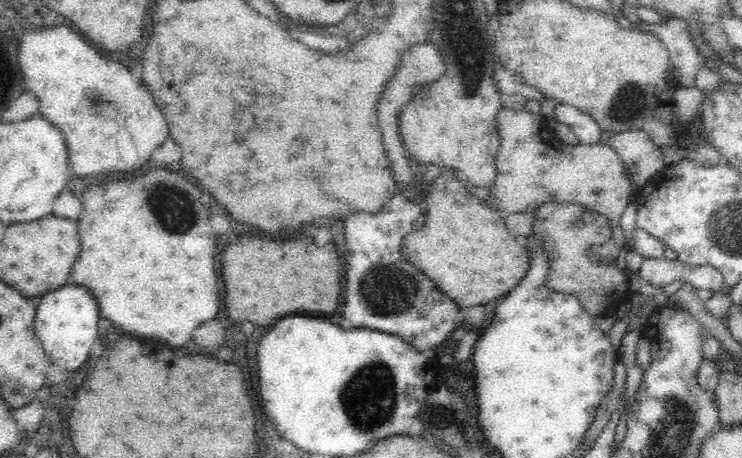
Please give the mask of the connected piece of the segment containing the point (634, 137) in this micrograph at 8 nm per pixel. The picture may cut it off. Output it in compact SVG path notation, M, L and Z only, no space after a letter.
M642 131L610 132L602 134L598 142L611 146L617 152L635 192L666 167L662 152Z

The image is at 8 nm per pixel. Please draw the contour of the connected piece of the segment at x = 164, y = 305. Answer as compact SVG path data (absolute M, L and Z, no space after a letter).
M144 170L142 174L138 176L127 174L125 177L112 178L112 182L98 182L98 184L92 184L84 192L82 196L83 211L80 220L77 222L78 232L80 232L80 242L82 242L82 248L76 262L72 265L70 271L70 282L68 284L80 284L80 286L86 286L94 292L96 296L96 302L98 302L98 308L100 308L100 314L108 320L112 320L114 324L120 324L122 330L130 332L130 334L136 334L136 336L142 336L142 338L158 338L174 348L182 348L190 336L192 336L192 330L198 328L200 324L208 322L208 320L214 320L218 310L220 310L220 296L218 296L218 276L216 276L216 256L218 256L218 248L216 248L216 236L212 232L212 226L210 226L208 208L200 202L202 194L200 190L190 184L184 176L176 174L176 172L170 172L170 170Z

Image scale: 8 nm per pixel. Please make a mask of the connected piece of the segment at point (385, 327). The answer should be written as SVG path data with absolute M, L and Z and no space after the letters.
M394 196L384 208L376 214L358 212L346 216L346 250L348 250L348 270L346 270L346 302L342 316L352 326L352 329L372 329L383 333L393 334L404 338L420 352L426 349L434 349L444 342L450 332L456 329L456 316L459 308L454 301L448 300L442 291L434 287L434 283L416 271L412 263L404 261L400 257L400 246L408 234L414 234L424 224L424 206L414 204L414 198L410 202L410 196Z

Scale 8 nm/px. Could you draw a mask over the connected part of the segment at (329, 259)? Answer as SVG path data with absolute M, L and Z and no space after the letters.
M242 236L236 244L222 252L224 276L224 306L232 322L250 320L256 326L270 326L274 320L296 312L334 314L340 306L340 258L336 258L334 244L318 248L310 238L272 240Z

